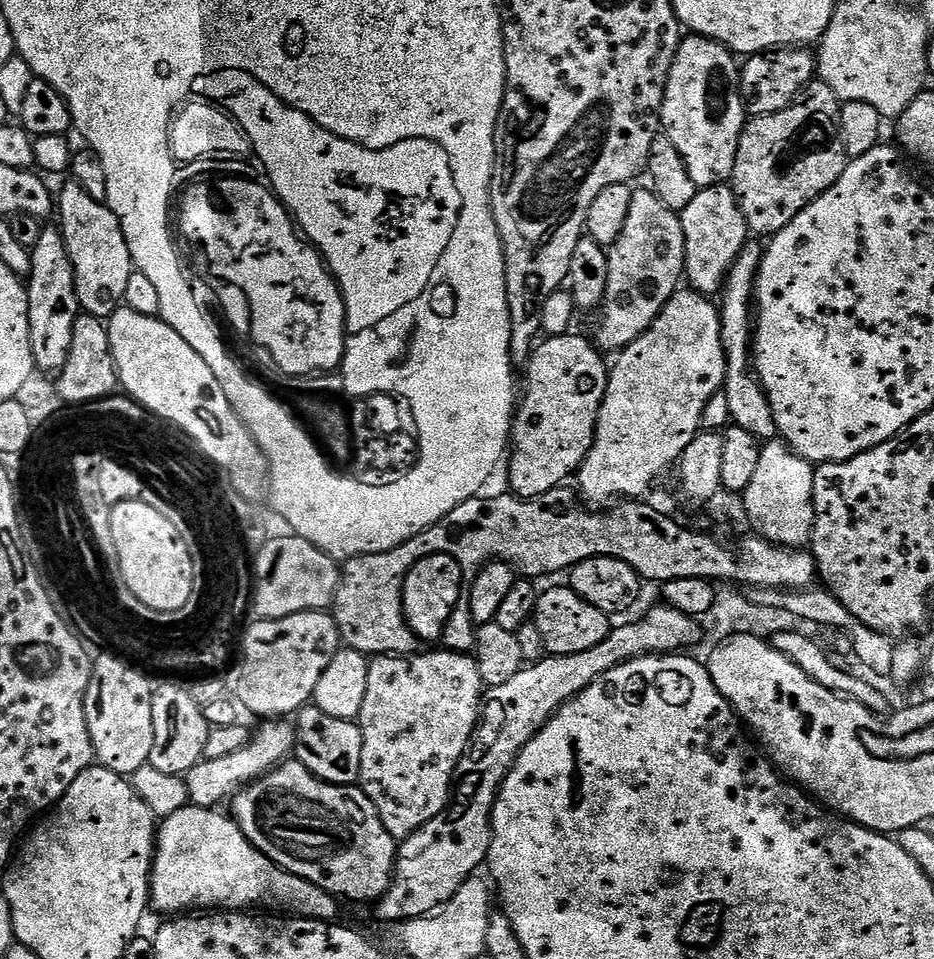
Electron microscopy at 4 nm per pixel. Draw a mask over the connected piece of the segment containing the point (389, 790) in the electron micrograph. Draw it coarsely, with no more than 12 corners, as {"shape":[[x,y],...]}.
{"shape":[[375,657],[358,787],[397,842],[448,807],[486,685]]}

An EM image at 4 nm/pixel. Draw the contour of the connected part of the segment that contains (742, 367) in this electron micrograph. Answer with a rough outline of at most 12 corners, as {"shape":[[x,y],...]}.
{"shape":[[749,242],[719,305],[724,387],[732,424],[777,439],[752,358],[756,276],[764,248]]}

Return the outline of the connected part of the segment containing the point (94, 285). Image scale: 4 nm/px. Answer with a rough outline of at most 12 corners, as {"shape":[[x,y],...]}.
{"shape":[[58,192],[59,231],[89,316],[122,307],[130,246],[103,200]]}

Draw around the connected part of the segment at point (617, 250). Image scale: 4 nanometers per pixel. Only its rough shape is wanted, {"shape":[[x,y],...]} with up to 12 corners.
{"shape":[[633,191],[594,340],[619,353],[682,284],[680,217]]}

